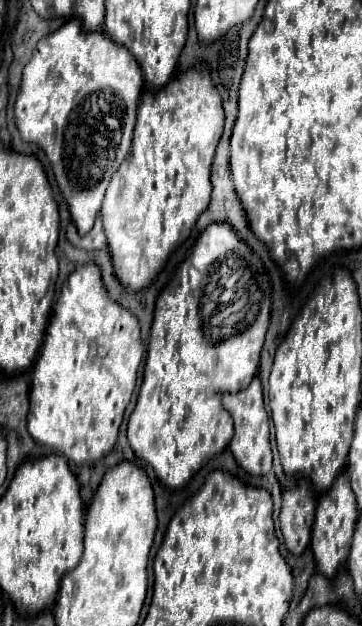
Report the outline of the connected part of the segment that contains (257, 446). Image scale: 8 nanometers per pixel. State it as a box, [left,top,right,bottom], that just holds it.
[221,377,273,475]

